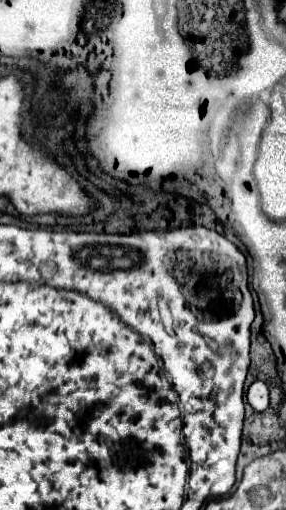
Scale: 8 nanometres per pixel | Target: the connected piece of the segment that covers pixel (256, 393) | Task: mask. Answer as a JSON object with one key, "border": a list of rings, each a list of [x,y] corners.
{"border":[[[255,381],[249,391],[247,391],[247,403],[255,409],[255,411],[265,411],[269,407],[269,389],[263,381]]]}

